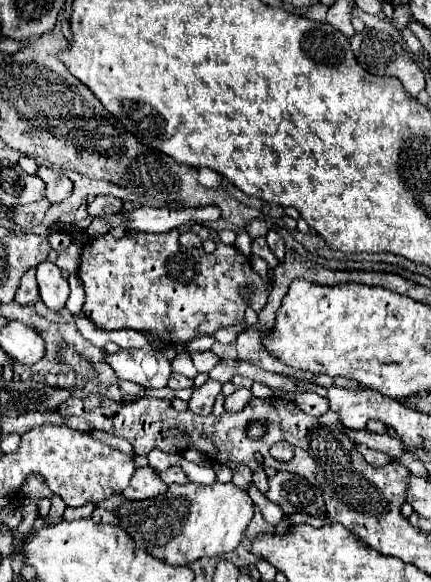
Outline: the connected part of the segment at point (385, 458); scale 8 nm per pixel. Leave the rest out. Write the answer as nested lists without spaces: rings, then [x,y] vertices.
[[[359,446],[359,450],[361,450],[363,458],[365,458],[369,464],[373,464],[373,466],[385,466],[385,464],[391,462],[391,456],[385,454],[385,452],[371,450],[371,448],[367,448],[367,446]]]

